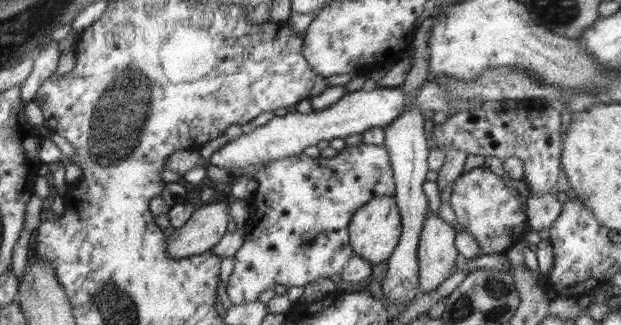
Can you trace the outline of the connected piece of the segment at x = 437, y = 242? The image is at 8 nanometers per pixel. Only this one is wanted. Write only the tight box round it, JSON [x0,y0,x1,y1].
[417,209,458,295]

